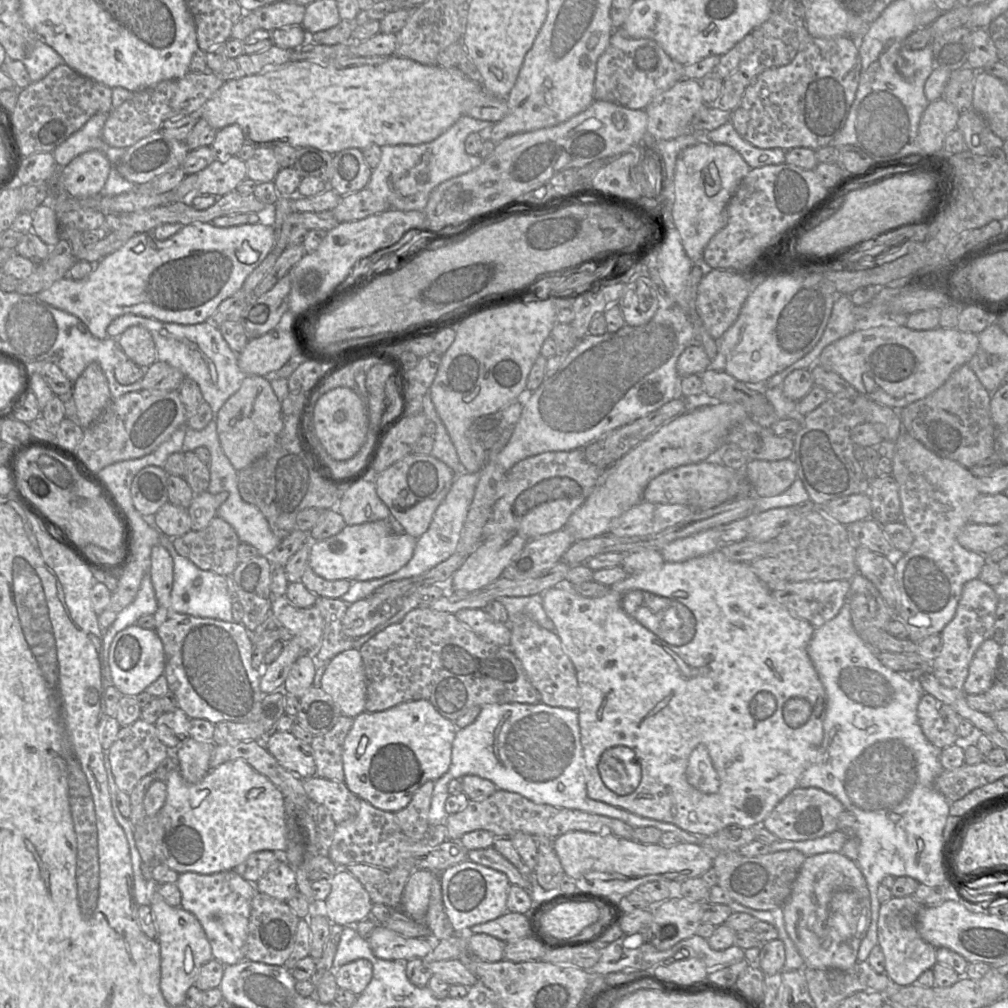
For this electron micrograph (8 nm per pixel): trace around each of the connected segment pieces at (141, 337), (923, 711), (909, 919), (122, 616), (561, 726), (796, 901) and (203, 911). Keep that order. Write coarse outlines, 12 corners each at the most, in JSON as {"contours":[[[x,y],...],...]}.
{"contours":[[[128,327],[118,346],[138,366],[157,361],[151,333]],[[923,693],[917,708],[920,727],[936,747],[955,744],[939,713],[939,701]],[[913,895],[882,903],[878,945],[885,973],[915,984],[937,963],[917,930]],[[149,572],[142,578],[134,600],[103,633],[102,654],[115,635],[154,615],[157,600]],[[541,702],[482,706],[457,730],[435,781],[466,775],[548,804],[700,836],[588,796],[576,710]],[[840,852],[806,857],[783,913],[804,969],[847,970],[872,920]],[[234,870],[185,872],[181,907],[213,958],[243,961],[256,885]]]}

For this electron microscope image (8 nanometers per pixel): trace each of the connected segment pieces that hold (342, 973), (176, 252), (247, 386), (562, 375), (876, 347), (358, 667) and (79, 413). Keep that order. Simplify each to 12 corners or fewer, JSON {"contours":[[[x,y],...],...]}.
{"contours":[[[358,959],[334,970],[339,988],[360,995],[373,965]],[[261,223],[142,232],[37,296],[98,339],[209,321],[270,253]],[[246,375],[217,415],[236,471],[269,451],[281,401],[264,376]],[[678,304],[588,333],[497,456],[583,449],[683,397]],[[854,331],[816,363],[901,410],[940,388],[977,334]],[[360,650],[330,660],[321,688],[341,716],[366,711]],[[98,363],[73,383],[77,422],[90,426],[112,400]]]}

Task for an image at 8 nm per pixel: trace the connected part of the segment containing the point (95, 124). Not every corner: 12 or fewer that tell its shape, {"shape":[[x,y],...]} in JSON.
{"shape":[[109,113],[95,114],[53,150],[59,167],[90,150],[117,164],[127,148],[102,139]]}

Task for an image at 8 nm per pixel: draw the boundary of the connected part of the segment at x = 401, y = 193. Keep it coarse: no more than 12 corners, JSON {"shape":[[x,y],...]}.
{"shape":[[462,115],[435,140],[380,146],[366,188],[423,211],[442,182],[481,165],[465,150],[492,122]]}

